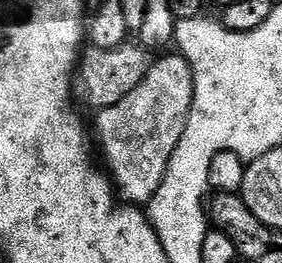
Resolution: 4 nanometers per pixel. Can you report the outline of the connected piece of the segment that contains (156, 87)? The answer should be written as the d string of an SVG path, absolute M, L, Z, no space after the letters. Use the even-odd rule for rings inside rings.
M171 53L156 57L145 80L141 80L141 84L137 84L137 88L133 88L125 100L98 111L96 117L99 118L95 126L99 129L99 146L107 161L106 169L113 175L122 197L124 194L127 197L124 199L131 204L150 203L157 192L173 156L173 148L177 148L181 132L185 132L193 104L191 65L182 54Z

